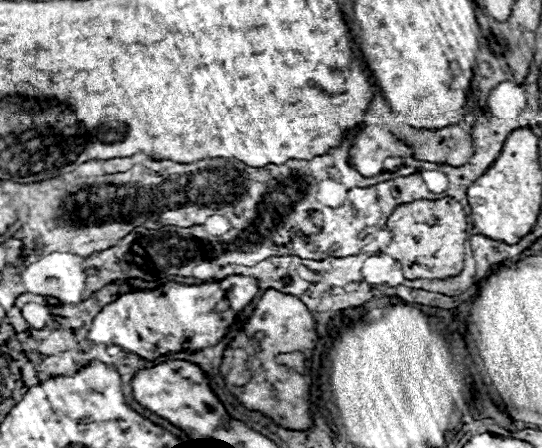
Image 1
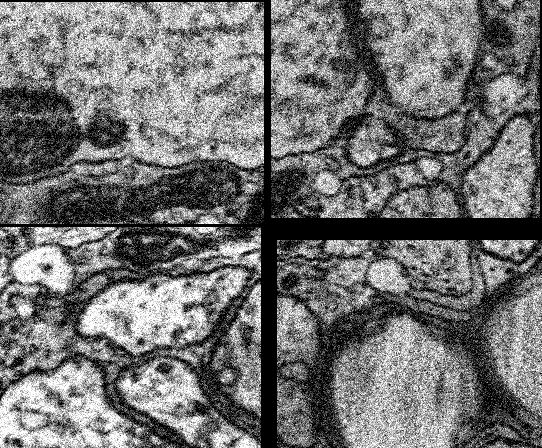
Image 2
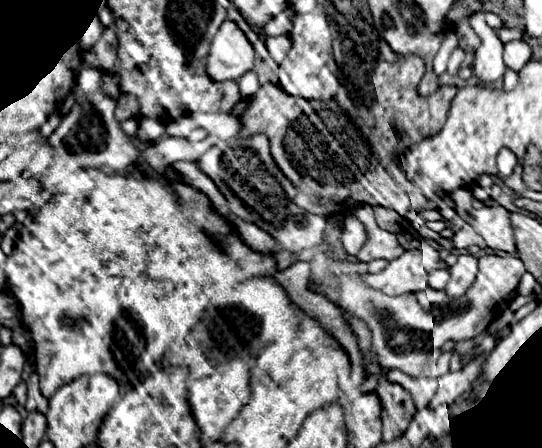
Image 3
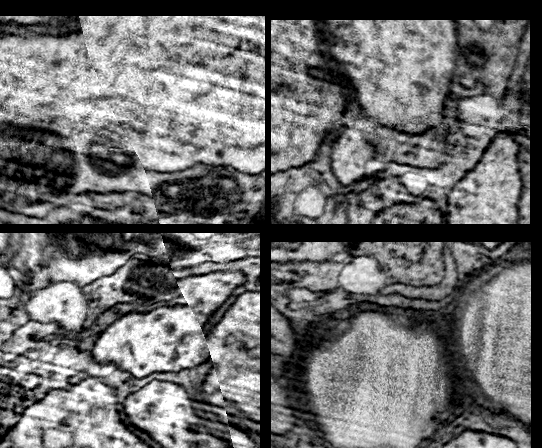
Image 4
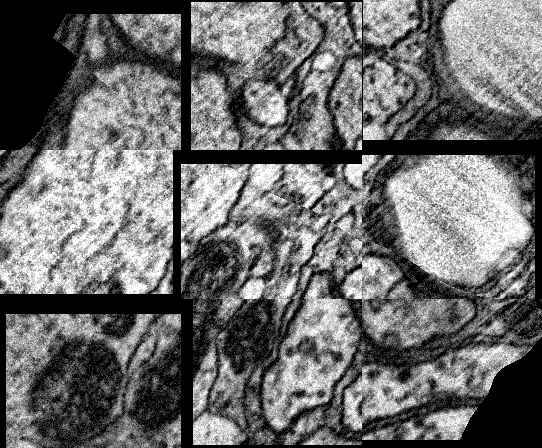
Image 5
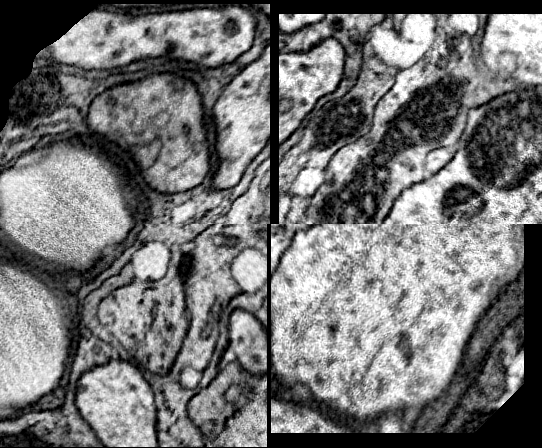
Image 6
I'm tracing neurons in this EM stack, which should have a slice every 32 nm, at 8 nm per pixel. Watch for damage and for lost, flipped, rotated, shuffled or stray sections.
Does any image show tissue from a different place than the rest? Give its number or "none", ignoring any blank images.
3

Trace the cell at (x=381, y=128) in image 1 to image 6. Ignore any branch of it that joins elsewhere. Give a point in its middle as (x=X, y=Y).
(x=250, y=344)

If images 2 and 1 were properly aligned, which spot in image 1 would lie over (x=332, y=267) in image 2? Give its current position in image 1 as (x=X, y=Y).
(x=327, y=266)

